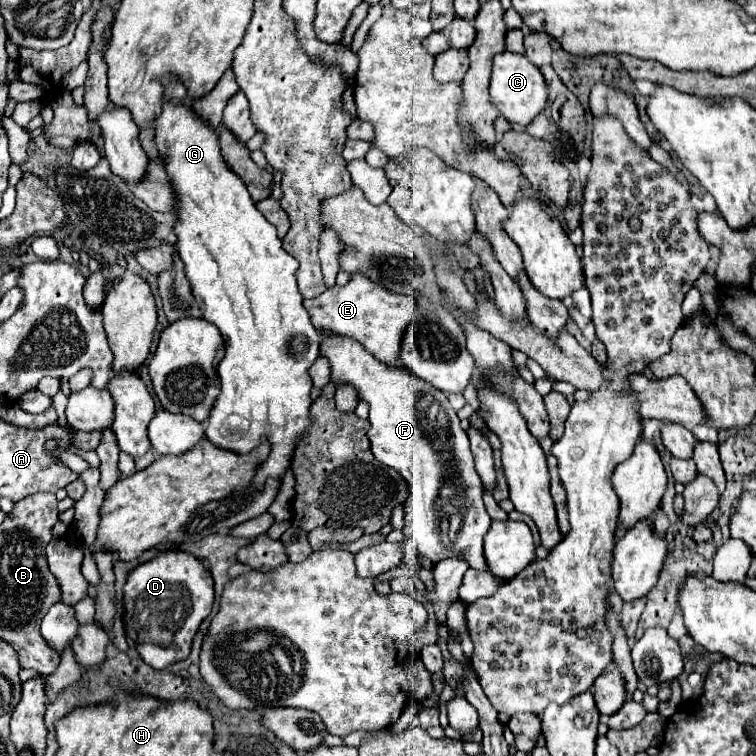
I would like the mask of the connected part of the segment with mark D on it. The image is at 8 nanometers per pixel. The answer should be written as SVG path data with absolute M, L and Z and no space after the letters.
M157 551L153 559L135 567L123 587L125 631L131 647L135 647L145 663L163 669L171 663L187 659L201 621L213 607L211 571L187 551Z

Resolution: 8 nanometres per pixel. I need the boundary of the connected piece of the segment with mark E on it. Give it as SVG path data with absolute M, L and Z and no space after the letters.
M353 275L345 287L333 287L323 291L315 299L305 299L305 309L311 315L313 327L325 335L351 337L359 341L375 359L389 367L399 367L399 355L403 345L403 335L413 319L415 299L409 295L391 293L377 283L371 283L363 275Z

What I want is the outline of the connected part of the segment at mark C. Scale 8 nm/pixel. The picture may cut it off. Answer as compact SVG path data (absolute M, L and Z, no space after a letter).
M503 51L493 59L493 73L491 73L491 103L497 111L515 125L527 127L547 105L547 85L541 71L525 57L517 53Z

